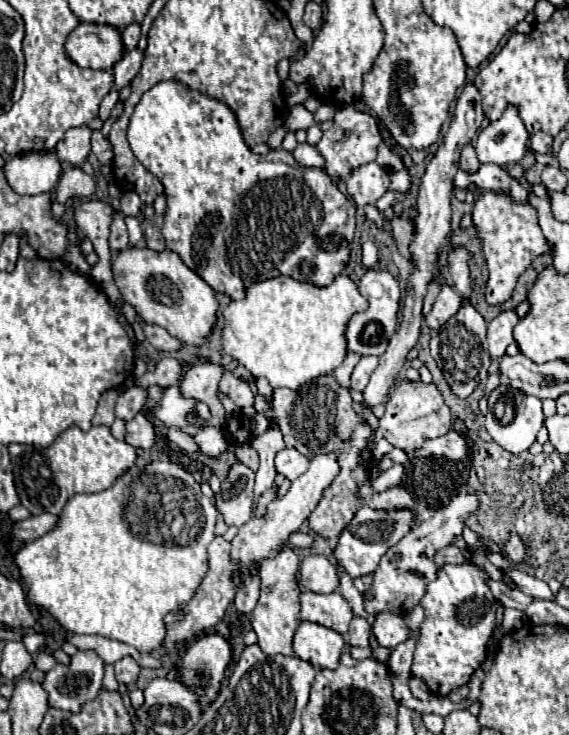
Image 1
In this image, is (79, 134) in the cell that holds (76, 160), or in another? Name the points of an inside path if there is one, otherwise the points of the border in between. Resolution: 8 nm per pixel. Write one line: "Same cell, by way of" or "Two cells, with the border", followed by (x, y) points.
Same cell, by way of (77, 147)

